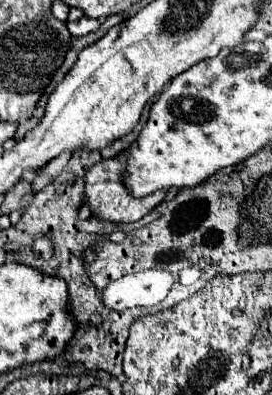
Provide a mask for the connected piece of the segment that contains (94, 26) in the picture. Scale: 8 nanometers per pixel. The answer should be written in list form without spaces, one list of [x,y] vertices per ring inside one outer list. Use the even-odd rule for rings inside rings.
[[[81,17],[79,21],[73,21],[73,23],[67,23],[69,31],[73,37],[81,37],[81,35],[87,35],[91,31],[97,31],[99,29],[99,19],[89,19],[89,17]]]

